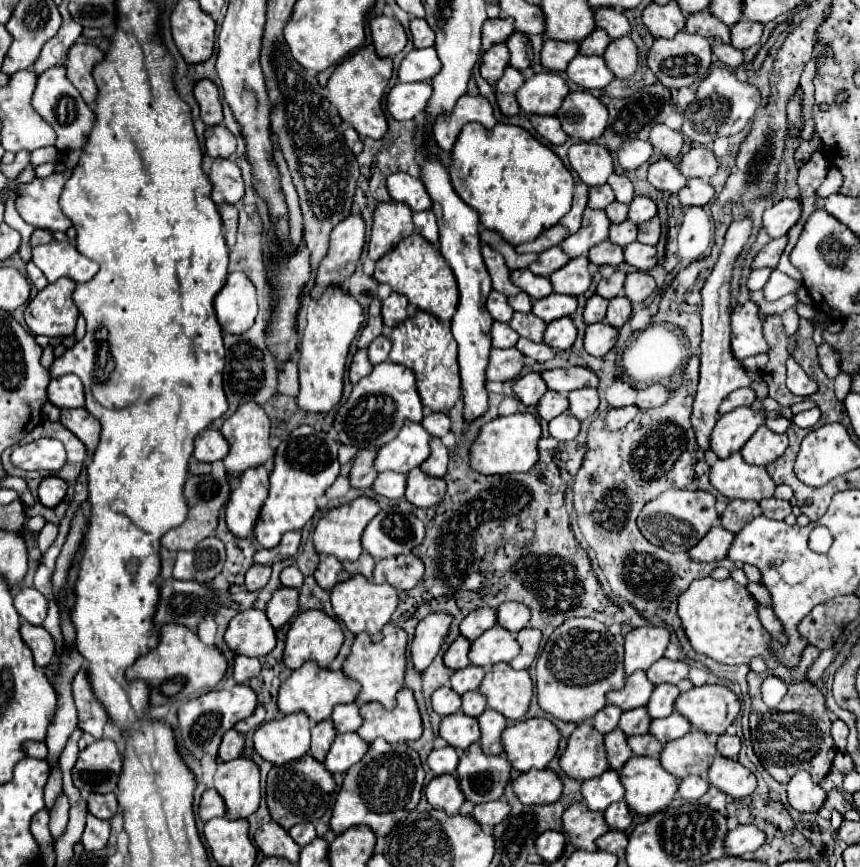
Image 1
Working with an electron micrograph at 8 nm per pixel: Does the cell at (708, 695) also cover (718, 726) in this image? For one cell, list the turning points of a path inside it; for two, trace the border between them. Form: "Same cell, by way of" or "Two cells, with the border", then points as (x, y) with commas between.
Same cell, by way of (713, 712)

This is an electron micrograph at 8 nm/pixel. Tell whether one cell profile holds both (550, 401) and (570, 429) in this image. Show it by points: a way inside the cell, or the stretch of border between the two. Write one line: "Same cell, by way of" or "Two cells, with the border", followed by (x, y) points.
Two cells, with the border (549, 422), (553, 420), (553, 418), (559, 416), (559, 414), (569, 412)

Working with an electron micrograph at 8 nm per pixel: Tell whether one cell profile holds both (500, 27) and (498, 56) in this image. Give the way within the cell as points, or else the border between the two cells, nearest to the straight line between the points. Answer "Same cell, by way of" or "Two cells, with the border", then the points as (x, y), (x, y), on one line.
Two cells, with the border (481, 53), (485, 53), (487, 50), (489, 50), (489, 48), (492, 48), (495, 44), (505, 43)

